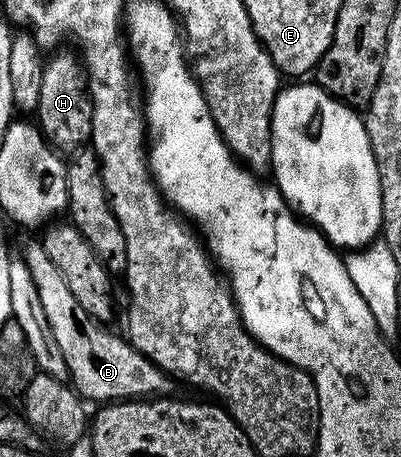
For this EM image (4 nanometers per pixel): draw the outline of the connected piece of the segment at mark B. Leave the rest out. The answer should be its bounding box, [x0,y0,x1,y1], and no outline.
[24,243,172,401]

